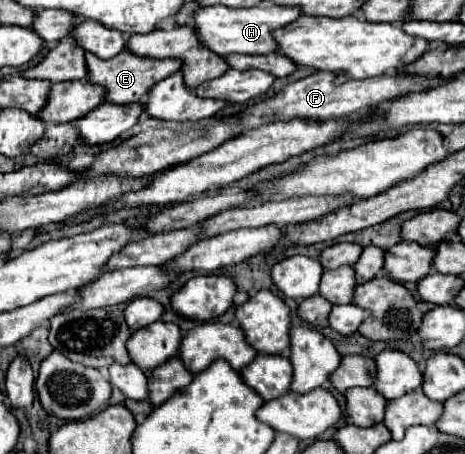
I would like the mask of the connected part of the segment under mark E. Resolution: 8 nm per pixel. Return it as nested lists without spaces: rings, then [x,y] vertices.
[[[122,51],[112,59],[98,59],[94,53],[84,53],[86,55],[86,67],[88,67],[88,81],[92,85],[102,85],[104,87],[104,101],[116,103],[116,105],[128,105],[128,103],[138,103],[140,97],[144,97],[150,91],[150,85],[158,83],[160,79],[170,77],[180,69],[178,61],[174,59],[148,59],[148,57],[136,57],[130,51]]]

